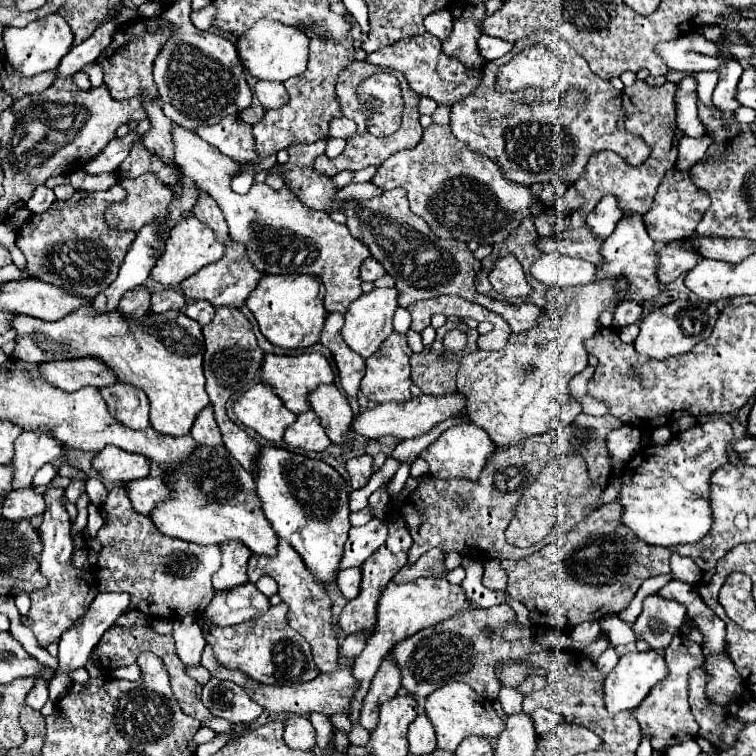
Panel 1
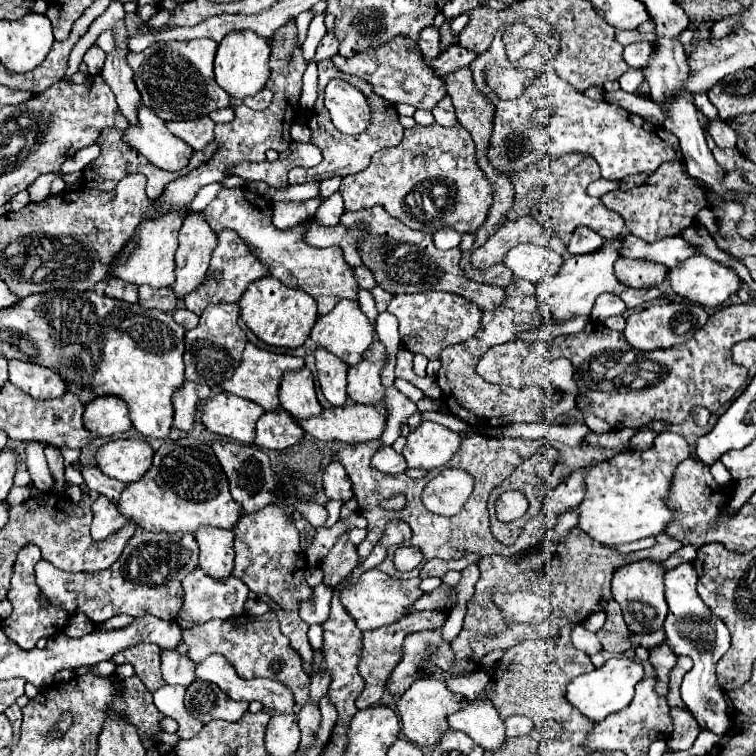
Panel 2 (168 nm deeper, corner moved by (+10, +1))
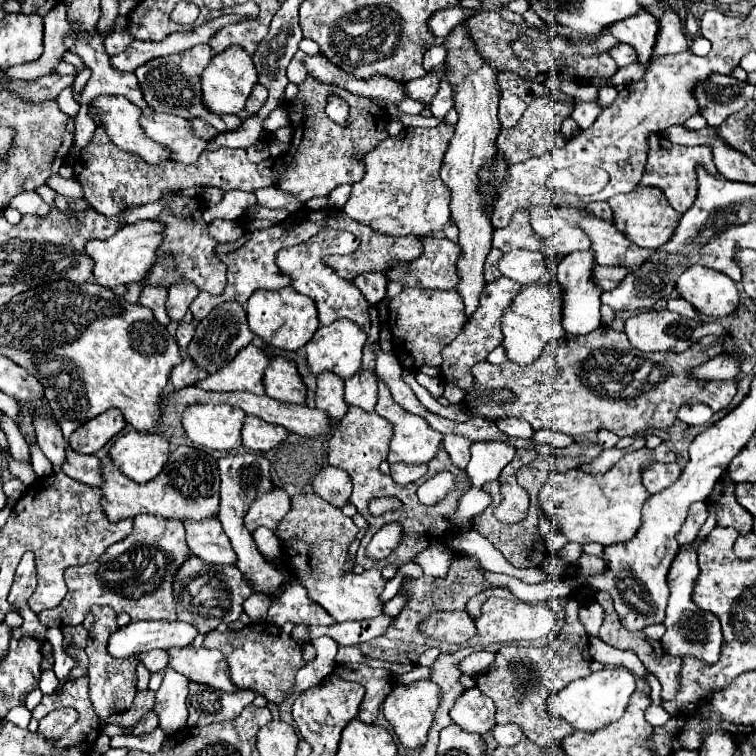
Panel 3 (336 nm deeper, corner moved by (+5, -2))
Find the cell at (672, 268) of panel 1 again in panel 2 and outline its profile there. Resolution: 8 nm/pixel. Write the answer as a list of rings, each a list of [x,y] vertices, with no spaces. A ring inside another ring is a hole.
[[[620,258],[616,262],[614,273],[626,286],[632,288],[657,287],[668,276],[668,266],[652,264],[650,260],[632,260],[632,258]]]

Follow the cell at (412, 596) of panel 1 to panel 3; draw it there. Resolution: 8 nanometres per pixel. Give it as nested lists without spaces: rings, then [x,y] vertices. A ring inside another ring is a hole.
[[[299,493],[291,497],[291,509],[281,523],[277,523],[275,537],[281,543],[281,551],[289,555],[289,569],[297,581],[307,589],[309,599],[321,605],[337,623],[363,621],[381,615],[379,593],[385,589],[385,579],[379,569],[367,569],[361,575],[341,575],[341,567],[347,559],[349,545],[355,541],[359,529],[353,519],[345,517],[341,509],[325,503],[313,493]]]

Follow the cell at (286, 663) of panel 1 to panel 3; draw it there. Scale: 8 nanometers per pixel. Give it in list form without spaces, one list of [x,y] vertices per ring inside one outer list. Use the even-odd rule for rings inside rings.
[[[253,623],[241,631],[209,631],[205,635],[203,647],[223,653],[225,661],[231,665],[231,681],[237,685],[237,689],[251,689],[263,695],[269,703],[285,701],[285,691],[293,685],[297,669],[305,665],[299,643],[295,643],[279,627],[265,623]]]

